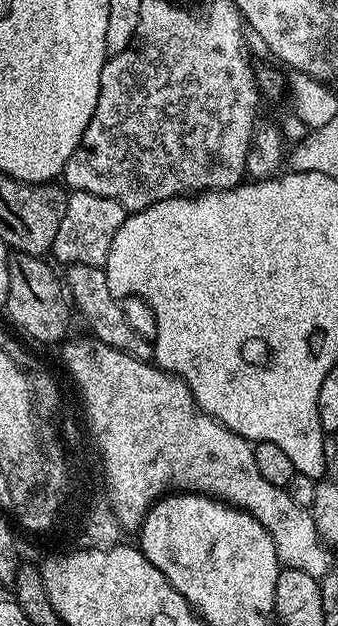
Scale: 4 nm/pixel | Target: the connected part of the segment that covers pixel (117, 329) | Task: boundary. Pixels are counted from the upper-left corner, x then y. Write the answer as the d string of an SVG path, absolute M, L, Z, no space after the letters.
M71 264L67 268L68 272L63 272L62 283L66 288L67 298L71 306L80 310L80 315L84 318L84 323L89 327L91 338L102 341L122 353L130 353L130 357L151 360L154 355L154 343L148 339L128 320L128 315L124 312L124 307L119 303L117 292L110 289L106 281L106 273L103 267L91 267L90 265Z

